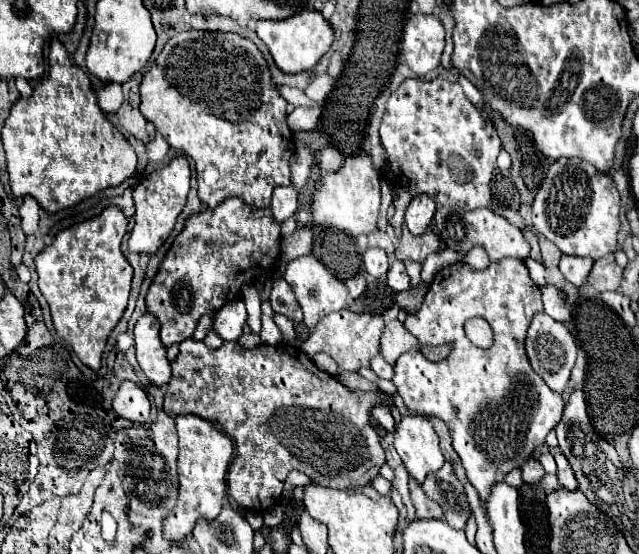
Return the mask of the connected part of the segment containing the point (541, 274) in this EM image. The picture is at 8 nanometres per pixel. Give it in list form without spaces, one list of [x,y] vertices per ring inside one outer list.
[[[527,258],[527,260],[525,260],[525,264],[529,266],[529,272],[533,274],[535,284],[543,284],[543,282],[545,282],[545,268],[543,268],[539,262],[531,260],[531,258]]]

